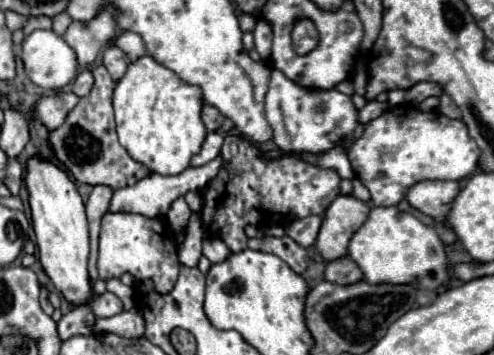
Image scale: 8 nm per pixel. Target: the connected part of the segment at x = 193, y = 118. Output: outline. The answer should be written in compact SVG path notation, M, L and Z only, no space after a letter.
M142 56L128 66L114 90L118 140L150 172L180 174L190 166L192 156L200 152L206 138L206 128L200 120L202 106L204 100L198 86L182 84L172 70L160 66L152 56Z

